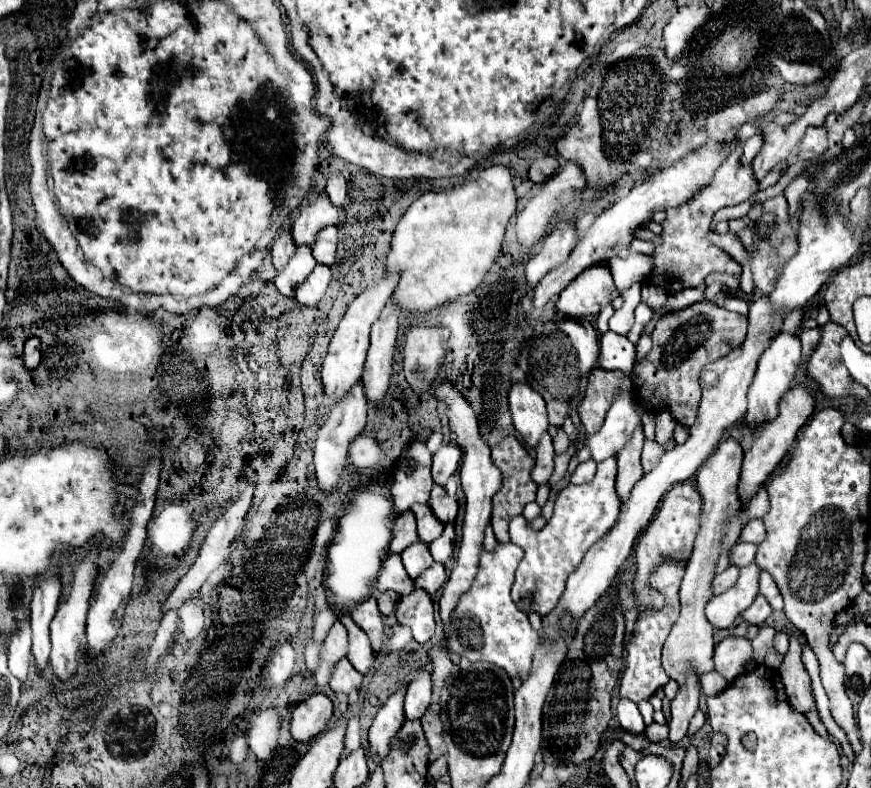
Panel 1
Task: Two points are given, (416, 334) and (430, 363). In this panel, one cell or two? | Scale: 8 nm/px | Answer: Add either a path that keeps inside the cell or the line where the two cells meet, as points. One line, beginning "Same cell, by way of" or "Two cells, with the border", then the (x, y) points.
Same cell, by way of (429, 347)

